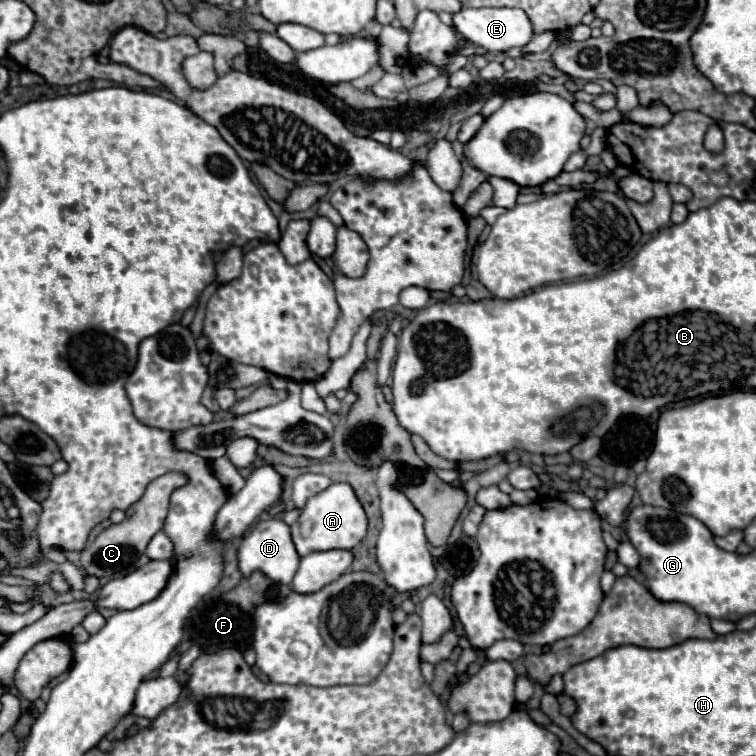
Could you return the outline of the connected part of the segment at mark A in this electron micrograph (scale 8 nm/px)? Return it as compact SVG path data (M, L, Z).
M332 483L326 491L308 499L306 507L302 509L302 515L290 529L296 551L300 557L304 557L312 551L354 549L366 537L368 519L354 489L348 483Z

